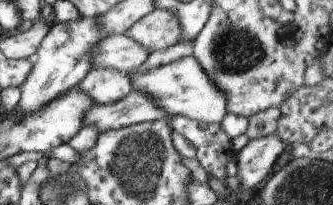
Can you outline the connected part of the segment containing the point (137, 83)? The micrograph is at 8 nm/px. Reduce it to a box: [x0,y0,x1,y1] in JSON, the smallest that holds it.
[128,56,228,124]

